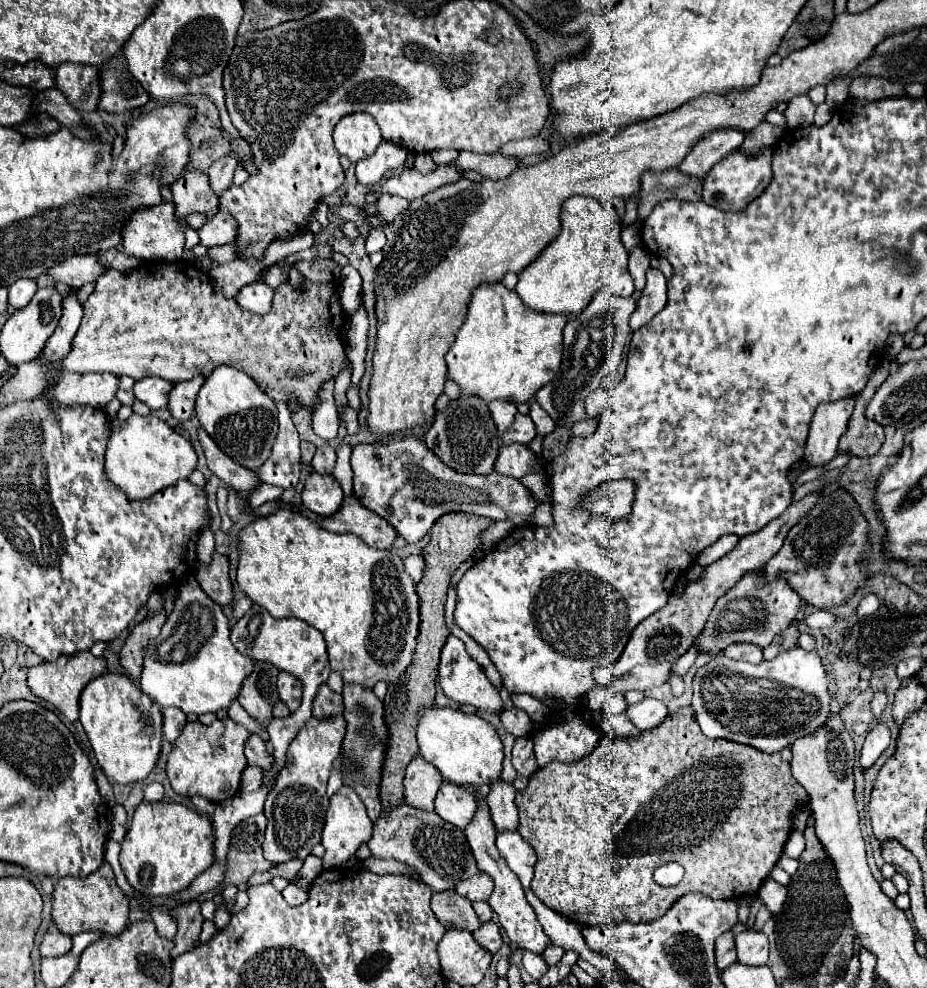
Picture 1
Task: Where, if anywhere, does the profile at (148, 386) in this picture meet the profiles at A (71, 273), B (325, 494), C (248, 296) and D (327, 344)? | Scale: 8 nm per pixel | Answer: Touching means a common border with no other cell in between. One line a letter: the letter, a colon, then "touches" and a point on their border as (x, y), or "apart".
A: apart
B: apart
C: apart
D: touches (156, 376)

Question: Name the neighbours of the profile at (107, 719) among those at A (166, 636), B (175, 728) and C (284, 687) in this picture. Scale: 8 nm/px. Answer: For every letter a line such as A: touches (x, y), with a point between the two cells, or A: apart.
A: touches (149, 696)
B: touches (161, 722)
C: apart

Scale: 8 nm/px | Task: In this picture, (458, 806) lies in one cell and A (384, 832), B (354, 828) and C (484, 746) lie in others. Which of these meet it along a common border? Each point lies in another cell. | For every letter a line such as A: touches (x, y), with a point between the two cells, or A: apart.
A: touches (447, 821)
B: apart
C: touches (454, 783)

